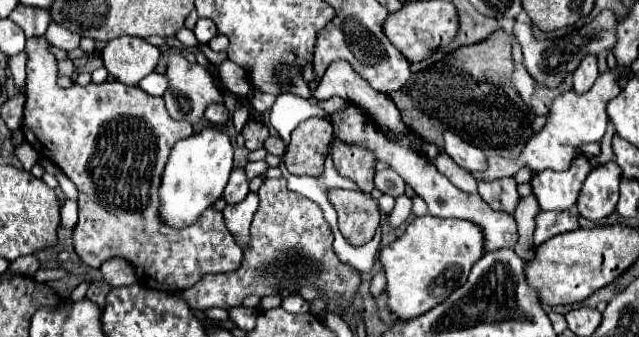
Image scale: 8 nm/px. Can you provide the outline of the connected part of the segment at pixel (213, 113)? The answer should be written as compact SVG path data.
M211 104L211 106L207 108L207 112L205 112L205 118L207 118L209 122L221 126L221 124L225 124L225 122L229 120L229 112L227 112L227 108L225 108L223 104Z

